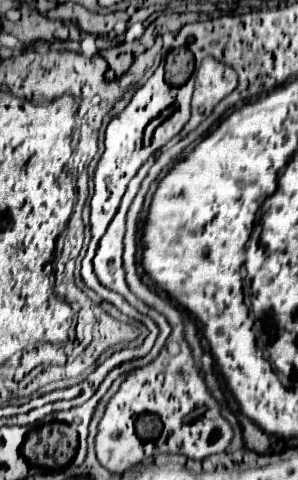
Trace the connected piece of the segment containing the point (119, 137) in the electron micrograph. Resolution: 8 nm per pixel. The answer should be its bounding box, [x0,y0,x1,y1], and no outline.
[91,83,191,225]

